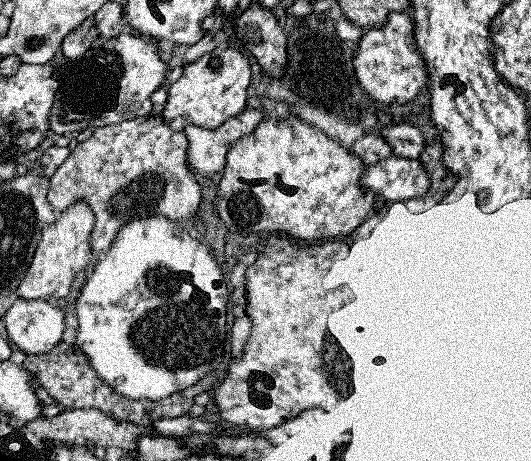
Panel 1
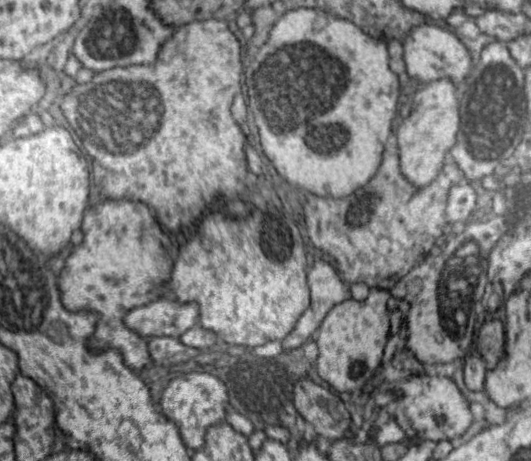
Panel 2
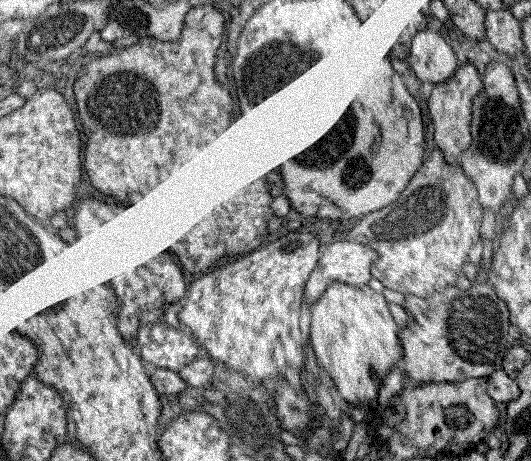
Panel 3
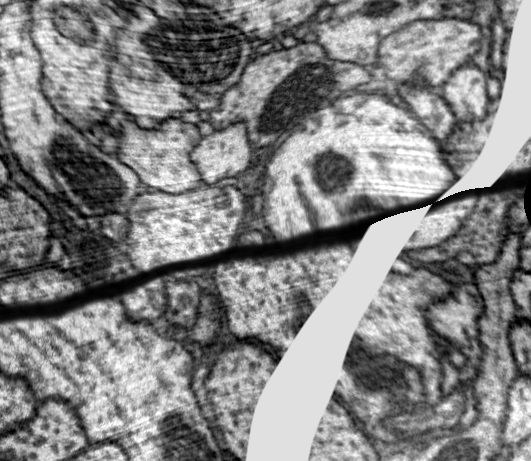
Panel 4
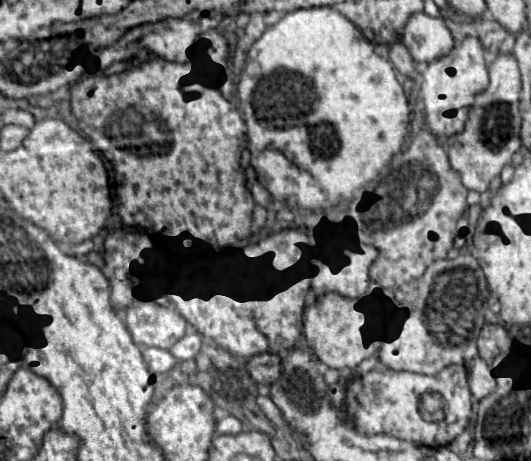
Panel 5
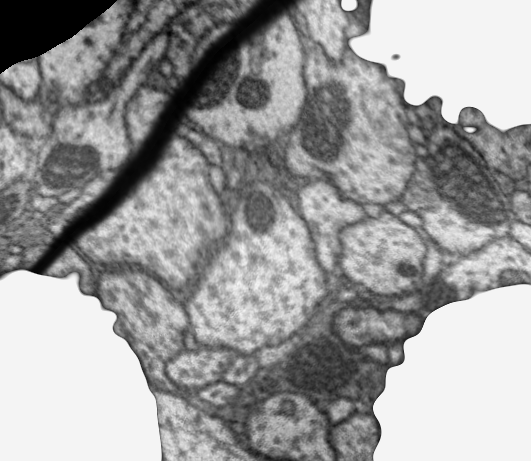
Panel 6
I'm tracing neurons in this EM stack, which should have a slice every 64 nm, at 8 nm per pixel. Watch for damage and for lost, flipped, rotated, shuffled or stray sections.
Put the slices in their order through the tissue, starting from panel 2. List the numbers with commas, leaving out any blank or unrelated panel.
2, 1, 6, 3, 5, 4

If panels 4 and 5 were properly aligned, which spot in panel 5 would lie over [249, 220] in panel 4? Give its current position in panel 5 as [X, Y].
[278, 228]

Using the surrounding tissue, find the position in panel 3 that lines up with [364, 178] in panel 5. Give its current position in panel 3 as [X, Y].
[388, 200]

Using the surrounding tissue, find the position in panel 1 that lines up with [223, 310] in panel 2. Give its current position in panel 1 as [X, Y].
[333, 180]

